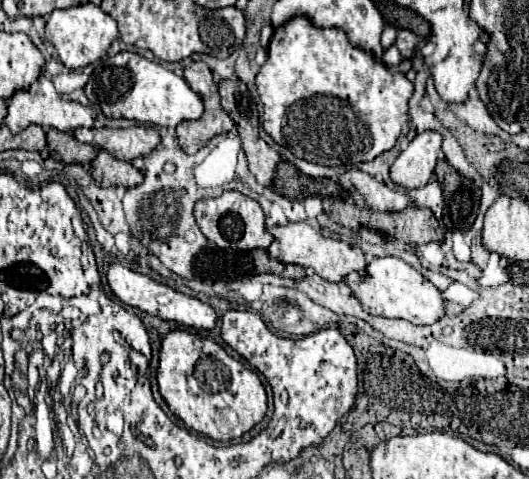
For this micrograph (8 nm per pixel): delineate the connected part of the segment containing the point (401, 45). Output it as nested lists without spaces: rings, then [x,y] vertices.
[[[400,29],[394,45],[398,47],[398,51],[400,51],[400,55],[402,55],[404,59],[412,59],[414,53],[416,53],[418,37],[416,37],[412,31],[408,31],[408,29]]]

